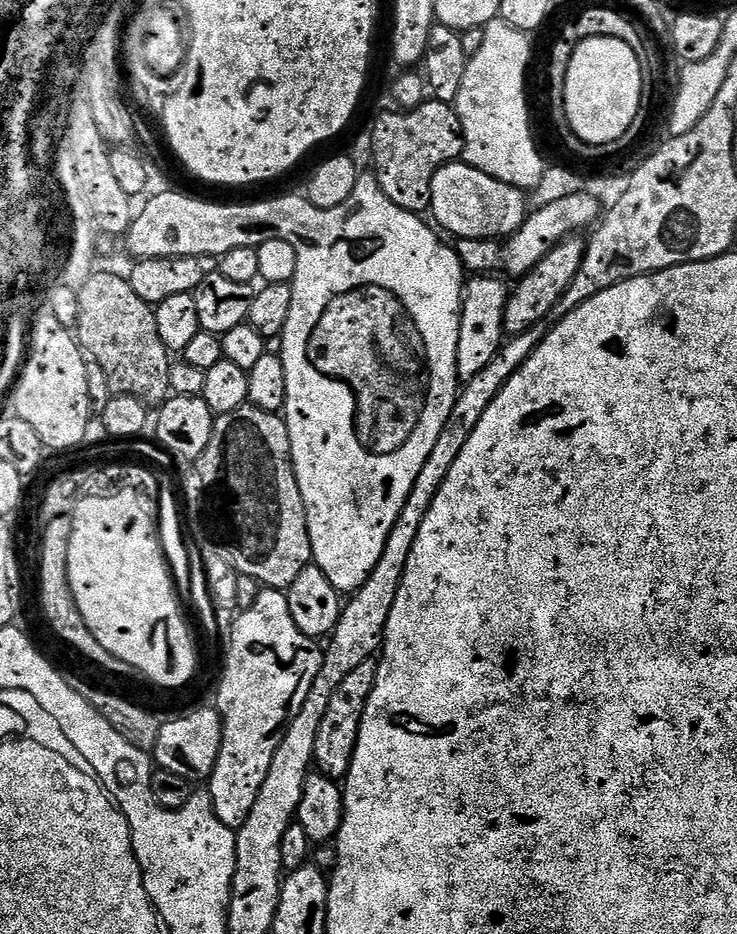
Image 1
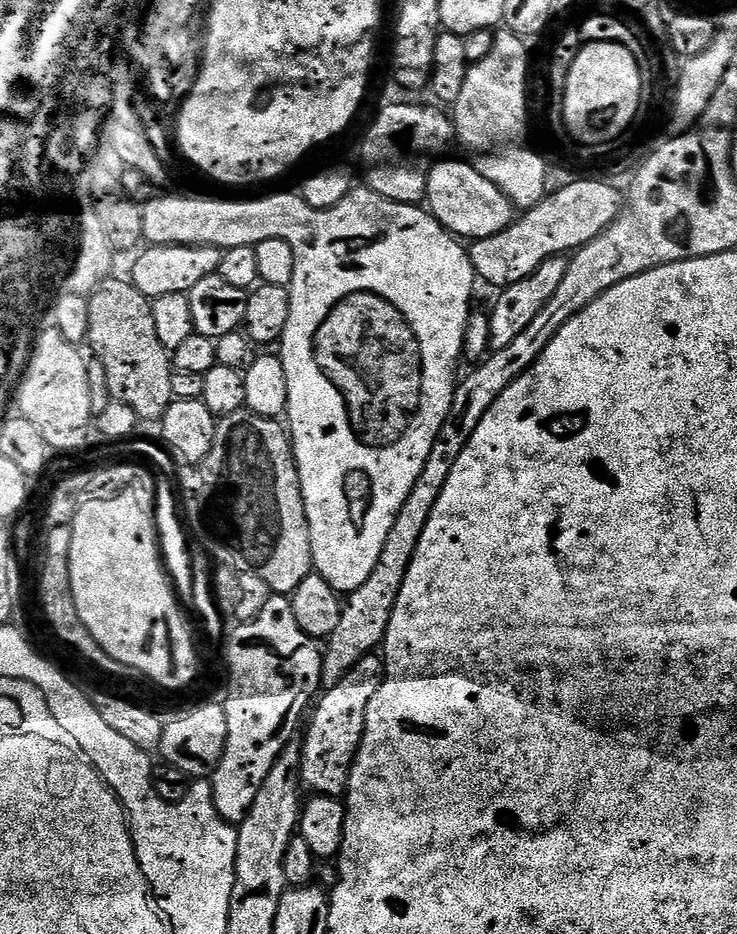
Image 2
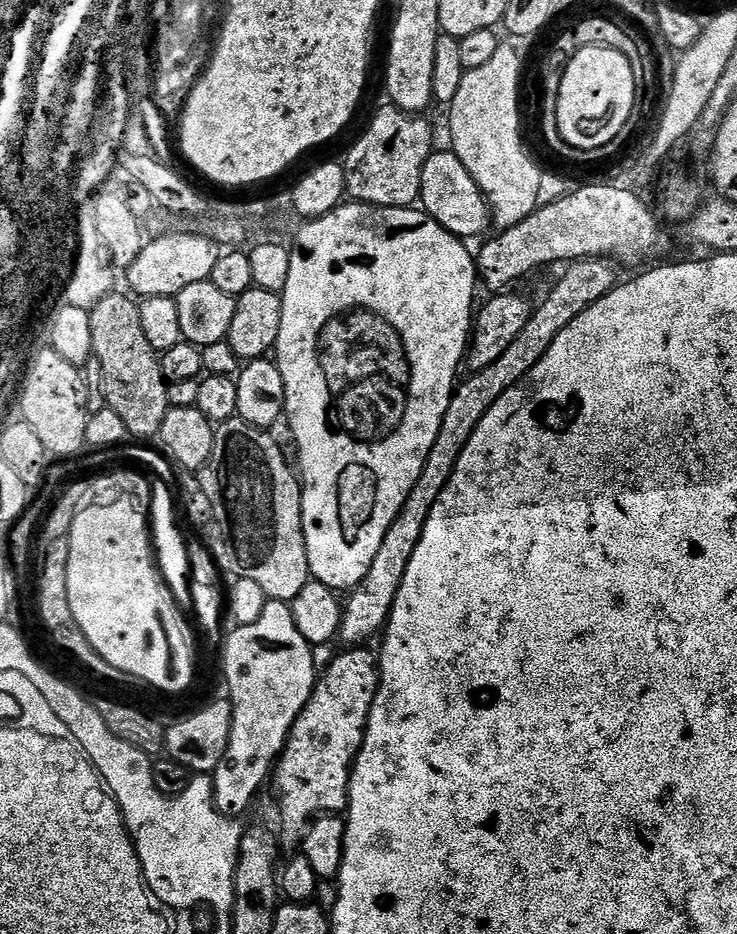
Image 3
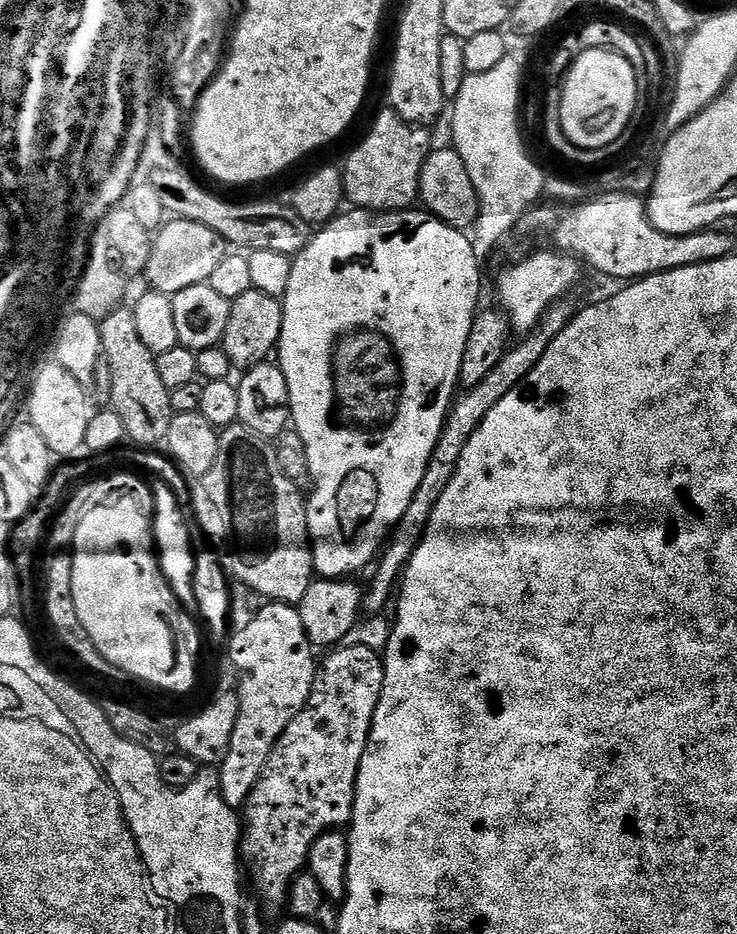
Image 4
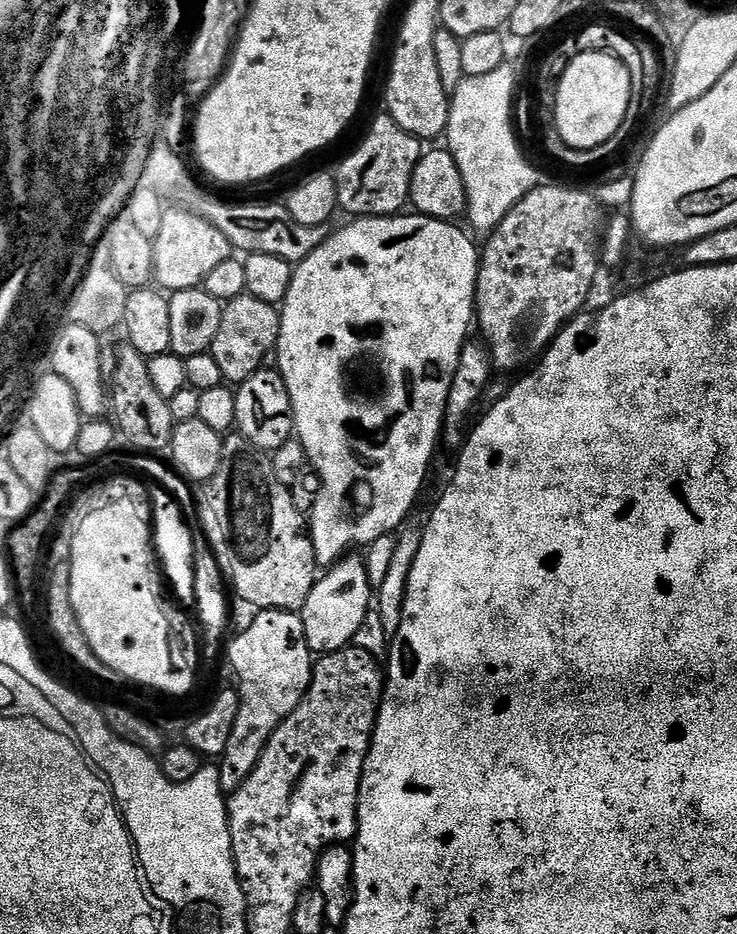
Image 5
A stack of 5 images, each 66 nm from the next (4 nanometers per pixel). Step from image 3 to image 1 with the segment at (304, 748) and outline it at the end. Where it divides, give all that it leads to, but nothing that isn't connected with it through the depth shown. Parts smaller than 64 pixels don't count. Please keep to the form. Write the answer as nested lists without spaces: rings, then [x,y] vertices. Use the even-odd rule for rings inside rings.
[[[375,659],[362,662],[338,690],[330,698],[330,706],[326,706],[326,718],[322,720],[322,730],[318,732],[316,743],[315,767],[323,775],[333,778],[347,777],[348,768],[352,765],[352,755],[356,749],[356,743],[360,737],[360,723],[364,717],[364,706],[367,704],[370,694],[374,690],[378,679],[378,664]]]

